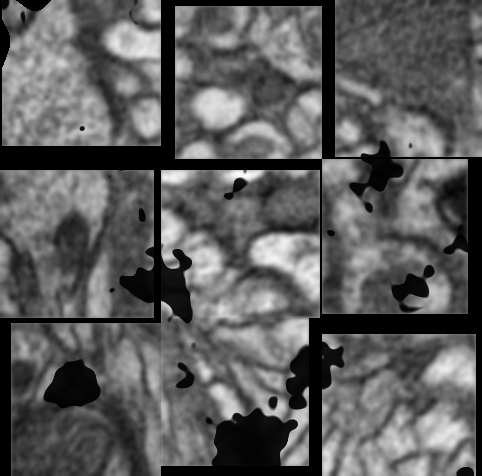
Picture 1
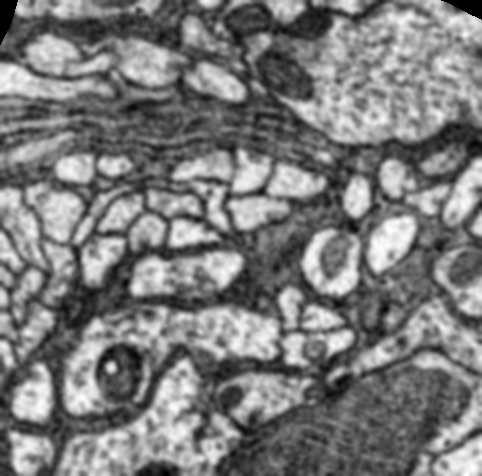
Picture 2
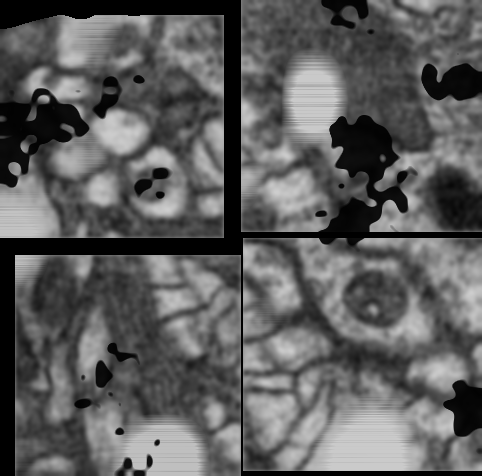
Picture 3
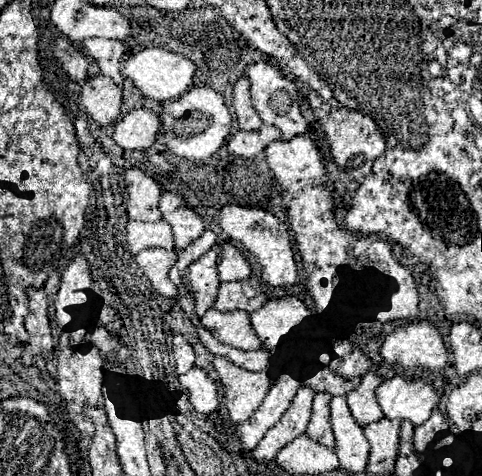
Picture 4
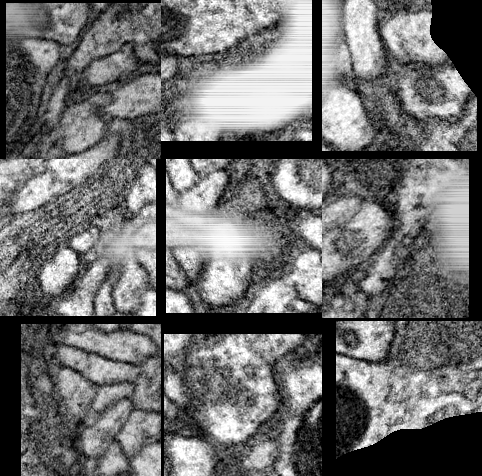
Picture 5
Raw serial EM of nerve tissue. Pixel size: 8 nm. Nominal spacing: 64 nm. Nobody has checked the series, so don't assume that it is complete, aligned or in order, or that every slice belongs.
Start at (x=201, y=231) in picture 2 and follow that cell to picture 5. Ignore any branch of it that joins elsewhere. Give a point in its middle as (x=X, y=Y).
(x=190, y=259)

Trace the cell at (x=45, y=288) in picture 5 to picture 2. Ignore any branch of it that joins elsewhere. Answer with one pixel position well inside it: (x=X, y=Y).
(x=78, y=168)

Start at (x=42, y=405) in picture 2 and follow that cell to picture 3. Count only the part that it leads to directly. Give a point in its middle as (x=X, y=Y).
(x=444, y=373)

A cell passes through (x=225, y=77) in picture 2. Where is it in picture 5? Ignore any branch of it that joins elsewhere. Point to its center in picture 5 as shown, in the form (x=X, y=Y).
(x=147, y=93)

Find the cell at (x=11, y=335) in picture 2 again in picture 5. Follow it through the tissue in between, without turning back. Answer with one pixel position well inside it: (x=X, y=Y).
(x=138, y=429)

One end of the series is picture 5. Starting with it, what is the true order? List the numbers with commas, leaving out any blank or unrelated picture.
5, 1, 4, 3, 2

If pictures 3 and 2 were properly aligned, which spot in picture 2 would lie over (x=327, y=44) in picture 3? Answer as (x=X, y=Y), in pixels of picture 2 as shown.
(x=368, y=436)

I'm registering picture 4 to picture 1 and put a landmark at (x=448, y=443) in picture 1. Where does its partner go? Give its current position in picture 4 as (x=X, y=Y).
(x=421, y=408)

